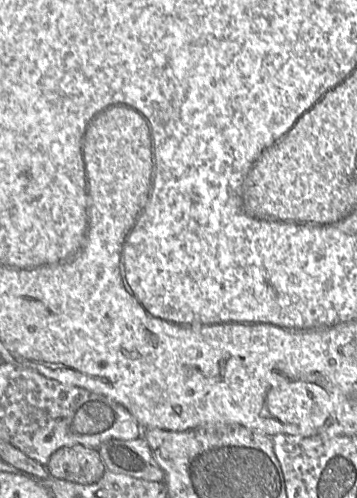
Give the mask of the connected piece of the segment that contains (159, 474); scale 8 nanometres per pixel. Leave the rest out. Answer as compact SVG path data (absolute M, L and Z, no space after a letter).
M142 435L133 440L111 439L97 450L109 471L148 481L165 481L165 472Z

